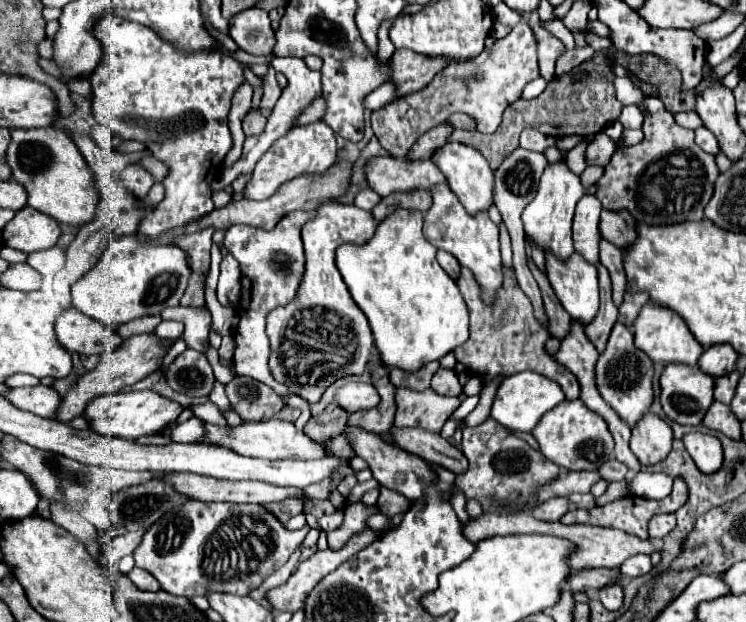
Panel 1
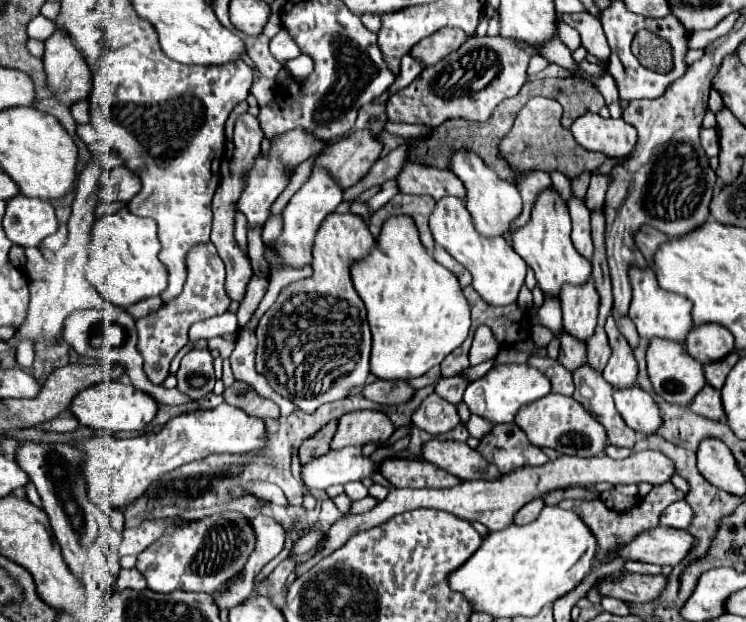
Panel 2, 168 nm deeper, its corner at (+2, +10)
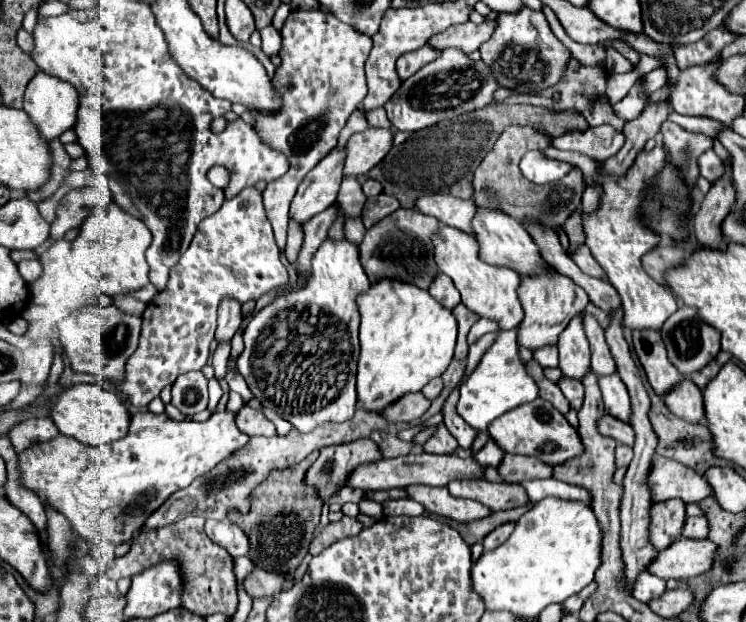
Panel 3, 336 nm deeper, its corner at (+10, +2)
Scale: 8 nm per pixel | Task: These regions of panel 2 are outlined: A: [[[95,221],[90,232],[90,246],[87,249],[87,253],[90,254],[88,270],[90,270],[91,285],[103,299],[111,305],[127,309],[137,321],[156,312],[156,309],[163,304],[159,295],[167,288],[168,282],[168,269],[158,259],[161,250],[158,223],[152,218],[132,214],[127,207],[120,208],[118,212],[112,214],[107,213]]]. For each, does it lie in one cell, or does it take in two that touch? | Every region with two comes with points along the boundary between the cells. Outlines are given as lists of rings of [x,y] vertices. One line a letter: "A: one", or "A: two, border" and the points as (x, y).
A: two, border (158, 296), (140, 299), (126, 308)

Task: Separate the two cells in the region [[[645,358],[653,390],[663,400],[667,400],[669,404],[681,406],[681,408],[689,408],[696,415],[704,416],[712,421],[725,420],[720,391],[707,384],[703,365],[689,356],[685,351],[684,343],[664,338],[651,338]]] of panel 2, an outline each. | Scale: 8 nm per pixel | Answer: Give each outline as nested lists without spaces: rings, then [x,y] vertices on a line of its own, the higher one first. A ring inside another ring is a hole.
[[[651,338],[646,350],[648,376],[651,380],[653,390],[667,400],[669,404],[676,404],[681,408],[688,408],[696,393],[700,392],[707,384],[704,368],[700,362],[693,360],[685,351],[684,343],[677,340],[664,338]]]
[[[710,384],[704,385],[704,388],[696,393],[688,408],[696,415],[704,416],[704,418],[709,418],[712,421],[725,420],[720,391]]]

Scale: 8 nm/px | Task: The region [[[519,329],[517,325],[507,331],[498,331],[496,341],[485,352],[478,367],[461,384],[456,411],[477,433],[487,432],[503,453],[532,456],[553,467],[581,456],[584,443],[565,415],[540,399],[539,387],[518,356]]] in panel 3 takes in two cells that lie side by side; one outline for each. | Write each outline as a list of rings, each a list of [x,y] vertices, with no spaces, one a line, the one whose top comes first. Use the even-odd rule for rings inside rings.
[[[520,325],[507,331],[498,331],[496,341],[485,352],[478,367],[467,376],[460,386],[460,397],[456,411],[477,433],[488,432],[490,424],[496,418],[507,414],[513,408],[528,404],[539,398],[539,387],[535,380],[526,372],[525,363],[520,360],[517,348],[517,331]]]
[[[540,397],[496,418],[488,427],[487,433],[503,453],[532,456],[552,467],[581,456],[585,449],[577,428],[570,425],[556,407]]]

